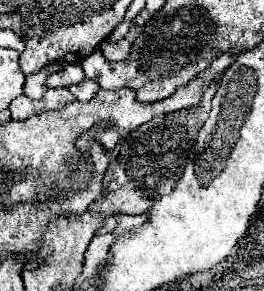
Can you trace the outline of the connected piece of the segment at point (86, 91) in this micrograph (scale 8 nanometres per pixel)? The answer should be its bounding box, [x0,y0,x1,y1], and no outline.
[68,78,100,102]

